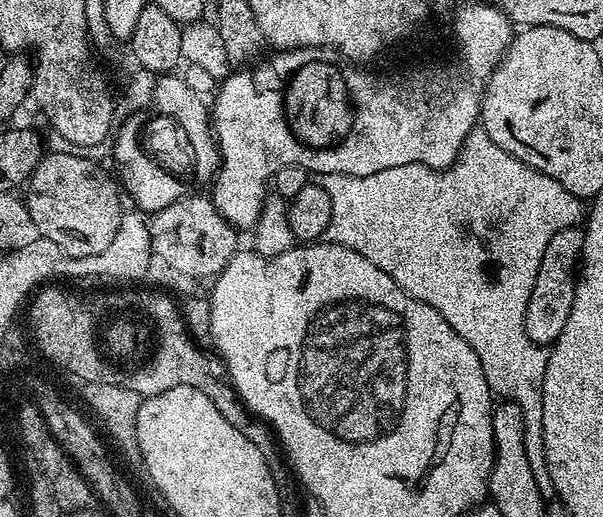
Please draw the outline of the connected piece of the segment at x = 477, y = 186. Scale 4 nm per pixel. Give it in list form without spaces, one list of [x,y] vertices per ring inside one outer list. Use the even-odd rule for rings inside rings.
[[[477,125],[469,133],[469,137],[459,150],[458,159],[446,171],[435,171],[431,167],[414,163],[413,165],[397,165],[393,169],[381,169],[381,173],[369,173],[368,175],[329,173],[318,176],[317,182],[323,186],[325,193],[329,193],[329,201],[333,201],[333,217],[329,217],[326,242],[336,243],[345,249],[353,249],[353,253],[361,253],[361,257],[365,257],[365,261],[373,261],[373,265],[377,265],[377,269],[389,273],[389,277],[393,277],[393,281],[397,281],[397,285],[401,289],[405,289],[405,293],[409,293],[417,301],[437,309],[437,313],[441,313],[441,317],[445,317],[445,321],[449,321],[453,330],[471,346],[473,353],[477,353],[477,357],[481,361],[481,369],[485,373],[485,381],[489,381],[489,389],[496,396],[503,395],[499,397],[516,403],[521,409],[525,429],[525,455],[529,457],[529,469],[533,469],[533,477],[537,480],[537,489],[541,489],[543,500],[554,500],[556,498],[555,486],[551,484],[549,465],[545,461],[545,437],[541,425],[541,393],[549,351],[546,346],[535,343],[527,335],[527,306],[535,288],[537,273],[541,269],[541,257],[545,257],[545,249],[549,245],[549,241],[553,241],[553,237],[557,233],[570,227],[579,227],[584,222],[584,200],[569,193],[569,189],[565,189],[565,185],[561,185],[561,181],[553,181],[553,177],[525,165],[525,161],[513,157],[513,153],[505,153],[505,149],[501,149],[501,145],[497,145],[488,137],[482,125]]]

